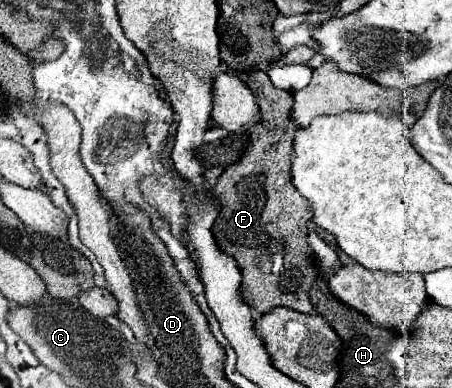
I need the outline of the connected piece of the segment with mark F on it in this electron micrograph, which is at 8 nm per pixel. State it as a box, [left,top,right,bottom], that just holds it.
[209,68,317,314]

